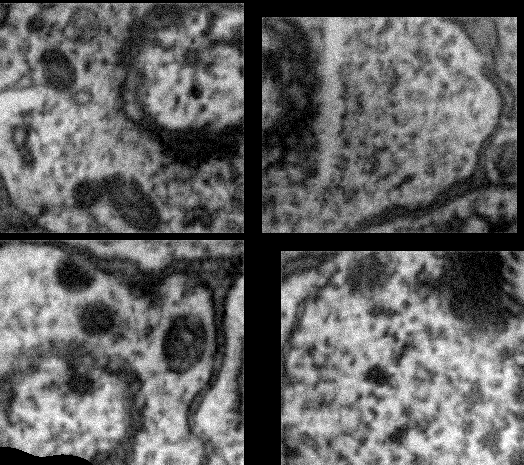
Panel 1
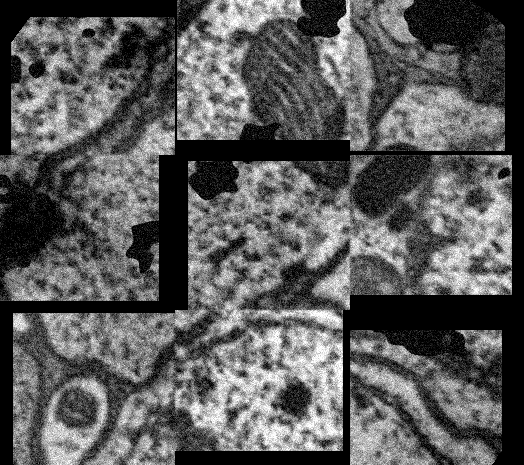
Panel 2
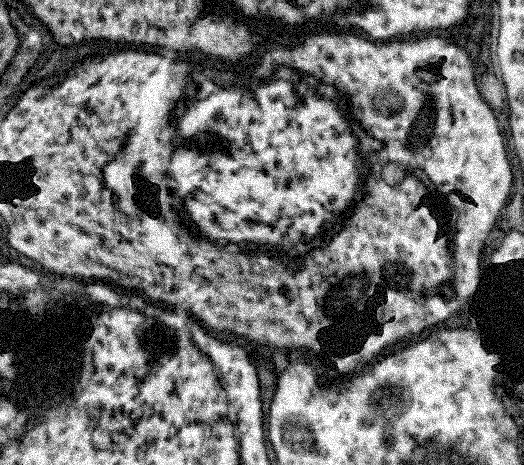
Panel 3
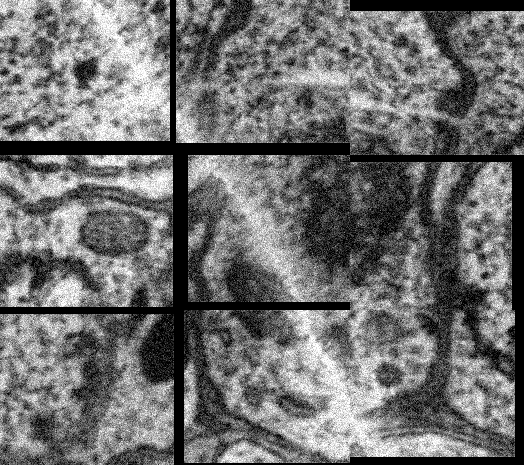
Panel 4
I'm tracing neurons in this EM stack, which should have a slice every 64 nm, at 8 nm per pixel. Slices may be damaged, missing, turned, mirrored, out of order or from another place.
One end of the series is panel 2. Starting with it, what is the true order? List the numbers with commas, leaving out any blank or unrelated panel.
2, 4, 1, 3

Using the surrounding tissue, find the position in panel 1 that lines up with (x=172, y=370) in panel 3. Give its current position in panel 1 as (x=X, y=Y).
(x=350, y=304)

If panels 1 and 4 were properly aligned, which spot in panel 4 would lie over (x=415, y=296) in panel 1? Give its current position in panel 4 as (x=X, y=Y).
(x=147, y=12)

